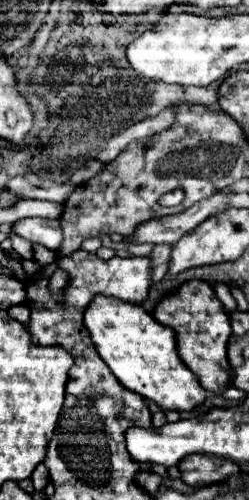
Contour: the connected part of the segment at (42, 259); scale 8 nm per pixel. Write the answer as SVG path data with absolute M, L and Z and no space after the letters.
M40 244L33 245L33 252L34 252L35 261L41 267L45 267L53 263L57 258L57 255L55 256L54 251L50 251L49 249L46 249L46 247Z

